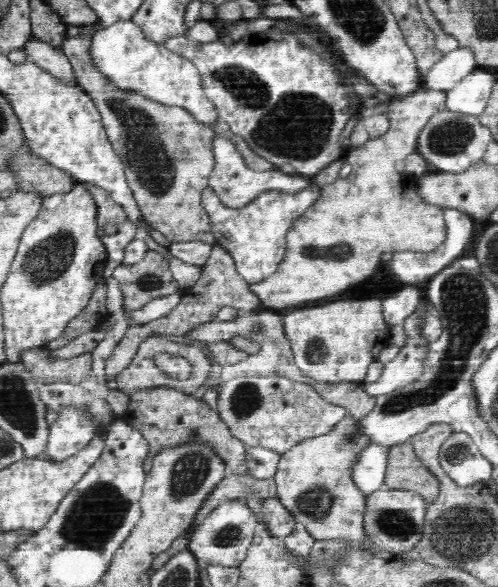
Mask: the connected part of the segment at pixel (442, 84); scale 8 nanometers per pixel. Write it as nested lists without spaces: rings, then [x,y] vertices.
[[[458,47],[445,53],[431,69],[423,76],[424,87],[442,92],[449,91],[463,77],[467,77],[478,67],[473,49]]]

